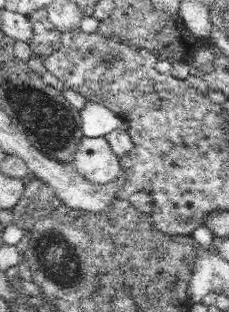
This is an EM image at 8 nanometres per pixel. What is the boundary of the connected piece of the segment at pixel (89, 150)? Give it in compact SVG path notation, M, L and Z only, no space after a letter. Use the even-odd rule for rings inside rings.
M83 136L76 148L73 169L94 184L113 181L122 169L119 160L105 136Z

